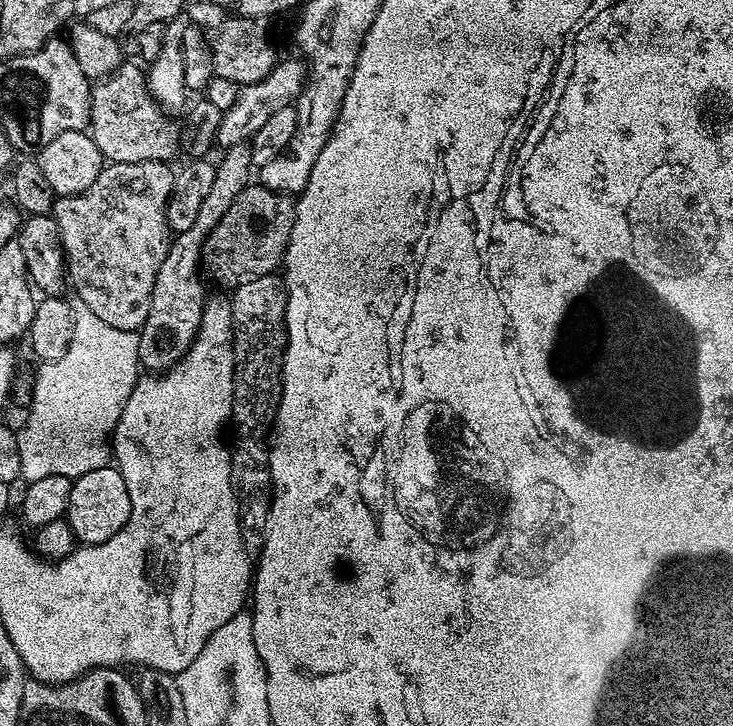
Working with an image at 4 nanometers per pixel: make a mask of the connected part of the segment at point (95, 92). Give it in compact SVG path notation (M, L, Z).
M121 63L119 68L91 85L88 128L92 141L105 161L113 164L147 160L172 162L176 152L181 151L180 125L175 119L164 117L167 115L148 93L145 69L136 64Z

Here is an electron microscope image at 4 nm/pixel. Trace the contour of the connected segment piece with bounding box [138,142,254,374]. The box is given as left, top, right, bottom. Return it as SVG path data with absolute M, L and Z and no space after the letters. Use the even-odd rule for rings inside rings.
M241 142L227 147L223 156L215 165L214 181L204 196L198 215L187 231L177 233L169 243L166 258L163 259L154 282L154 294L150 298L150 314L146 314L146 322L139 330L138 354L140 363L149 373L163 374L188 353L188 348L194 342L196 332L200 329L202 314L206 303L204 286L198 276L198 266L201 267L204 242L211 232L226 215L238 194L250 183L250 170L253 171L252 147Z

